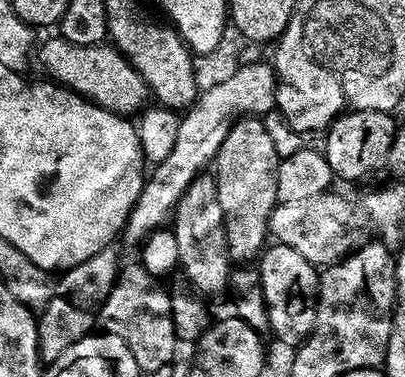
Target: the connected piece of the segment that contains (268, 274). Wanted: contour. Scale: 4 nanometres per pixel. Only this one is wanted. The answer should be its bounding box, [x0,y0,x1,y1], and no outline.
[256,244,319,348]

